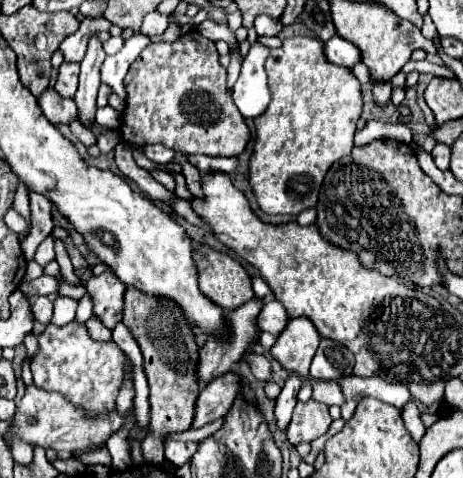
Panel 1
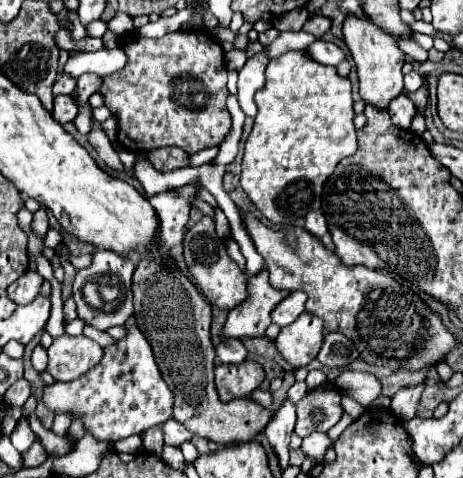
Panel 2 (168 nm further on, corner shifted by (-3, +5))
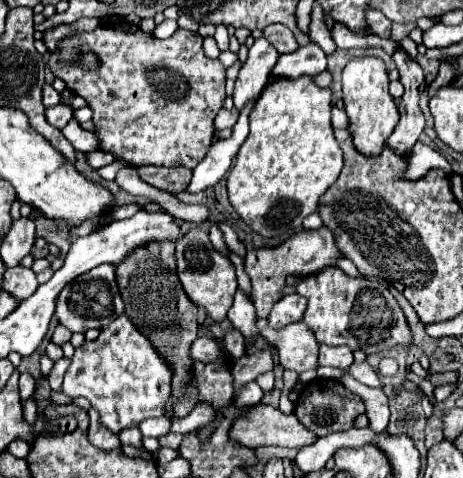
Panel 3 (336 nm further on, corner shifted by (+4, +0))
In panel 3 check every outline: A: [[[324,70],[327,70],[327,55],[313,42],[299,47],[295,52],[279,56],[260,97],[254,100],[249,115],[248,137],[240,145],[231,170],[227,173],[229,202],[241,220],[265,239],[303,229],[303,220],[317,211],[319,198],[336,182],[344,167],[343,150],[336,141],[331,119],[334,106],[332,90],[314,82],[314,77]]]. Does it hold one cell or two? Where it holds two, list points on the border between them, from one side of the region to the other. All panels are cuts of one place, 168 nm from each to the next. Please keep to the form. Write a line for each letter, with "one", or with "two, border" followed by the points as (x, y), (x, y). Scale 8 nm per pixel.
A: two, border (313, 77), (303, 74), (297, 77), (276, 76), (270, 78)

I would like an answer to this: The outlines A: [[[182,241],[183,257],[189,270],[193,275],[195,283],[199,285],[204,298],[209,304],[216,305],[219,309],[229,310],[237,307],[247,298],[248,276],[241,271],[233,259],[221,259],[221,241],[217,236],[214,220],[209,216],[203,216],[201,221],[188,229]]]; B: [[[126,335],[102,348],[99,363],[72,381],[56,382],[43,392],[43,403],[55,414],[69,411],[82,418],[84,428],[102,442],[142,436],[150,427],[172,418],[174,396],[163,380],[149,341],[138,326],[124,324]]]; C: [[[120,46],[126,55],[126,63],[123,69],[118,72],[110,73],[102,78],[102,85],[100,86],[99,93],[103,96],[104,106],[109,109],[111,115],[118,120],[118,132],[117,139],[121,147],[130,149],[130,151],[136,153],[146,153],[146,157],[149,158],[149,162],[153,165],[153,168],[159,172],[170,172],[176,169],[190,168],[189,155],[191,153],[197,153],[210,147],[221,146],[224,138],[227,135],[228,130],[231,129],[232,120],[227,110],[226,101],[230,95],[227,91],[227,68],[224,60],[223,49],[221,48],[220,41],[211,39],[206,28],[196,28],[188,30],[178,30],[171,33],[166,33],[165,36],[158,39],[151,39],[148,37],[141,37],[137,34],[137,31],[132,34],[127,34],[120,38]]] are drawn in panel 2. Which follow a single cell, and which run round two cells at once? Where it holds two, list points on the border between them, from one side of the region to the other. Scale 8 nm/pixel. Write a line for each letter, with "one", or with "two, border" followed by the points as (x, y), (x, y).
A: one
B: one
C: two, border (190, 153), (179, 146), (169, 145), (152, 148), (146, 154)

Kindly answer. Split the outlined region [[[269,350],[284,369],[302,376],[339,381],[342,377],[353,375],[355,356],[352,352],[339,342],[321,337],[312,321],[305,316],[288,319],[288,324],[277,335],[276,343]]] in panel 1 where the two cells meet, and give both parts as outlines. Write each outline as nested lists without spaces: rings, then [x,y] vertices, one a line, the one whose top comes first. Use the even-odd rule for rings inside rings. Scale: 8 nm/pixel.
[[[295,317],[288,319],[269,350],[284,369],[307,376],[320,339],[320,333],[309,318]]]
[[[321,337],[309,369],[309,376],[324,381],[339,381],[353,375],[355,356],[346,346]]]

